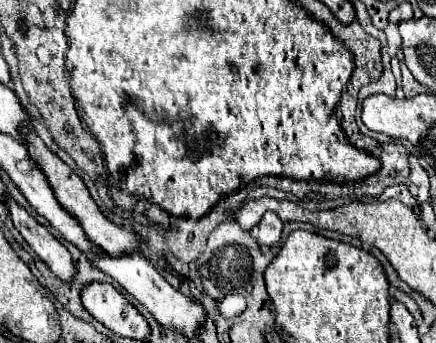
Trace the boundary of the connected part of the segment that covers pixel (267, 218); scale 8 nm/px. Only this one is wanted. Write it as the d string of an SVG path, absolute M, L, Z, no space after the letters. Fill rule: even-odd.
M266 211L264 217L258 223L258 235L256 235L258 245L260 247L264 247L264 245L270 247L270 245L278 243L280 233L282 233L282 221L276 217L274 211Z

